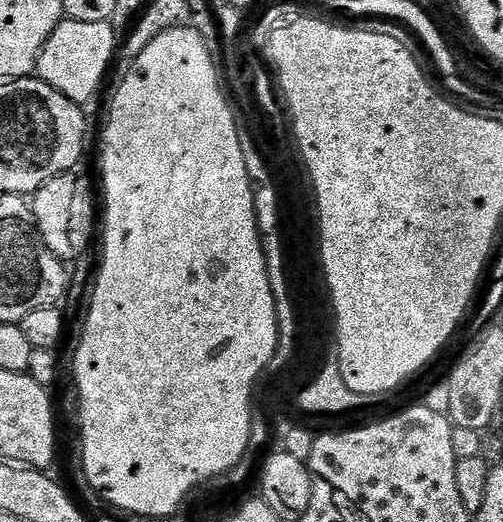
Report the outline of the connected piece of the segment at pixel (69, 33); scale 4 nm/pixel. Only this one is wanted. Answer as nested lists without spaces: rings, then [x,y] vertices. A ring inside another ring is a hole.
[[[78,20],[61,22],[58,28],[54,28],[50,40],[46,40],[40,58],[36,62],[35,73],[43,82],[50,84],[50,88],[62,92],[62,96],[66,96],[77,104],[85,104],[84,102],[90,101],[99,92],[104,77],[107,76],[108,70],[110,74],[110,67],[117,57],[118,38],[116,42],[116,34],[112,28],[114,28],[112,22],[99,22],[98,24],[82,24]]]

